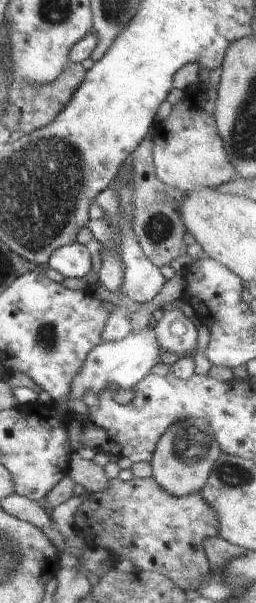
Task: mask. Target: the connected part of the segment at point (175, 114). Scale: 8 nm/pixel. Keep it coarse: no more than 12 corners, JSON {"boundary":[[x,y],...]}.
{"boundary":[[188,87],[154,135],[156,177],[184,193],[236,179],[217,92]]}

